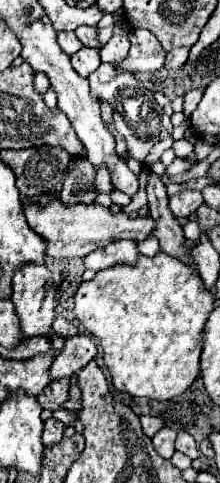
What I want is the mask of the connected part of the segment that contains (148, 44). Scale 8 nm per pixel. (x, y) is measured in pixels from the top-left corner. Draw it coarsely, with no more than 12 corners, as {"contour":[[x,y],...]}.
{"contour":[[149,30],[129,34],[129,54],[115,72],[157,72],[165,50]]}

